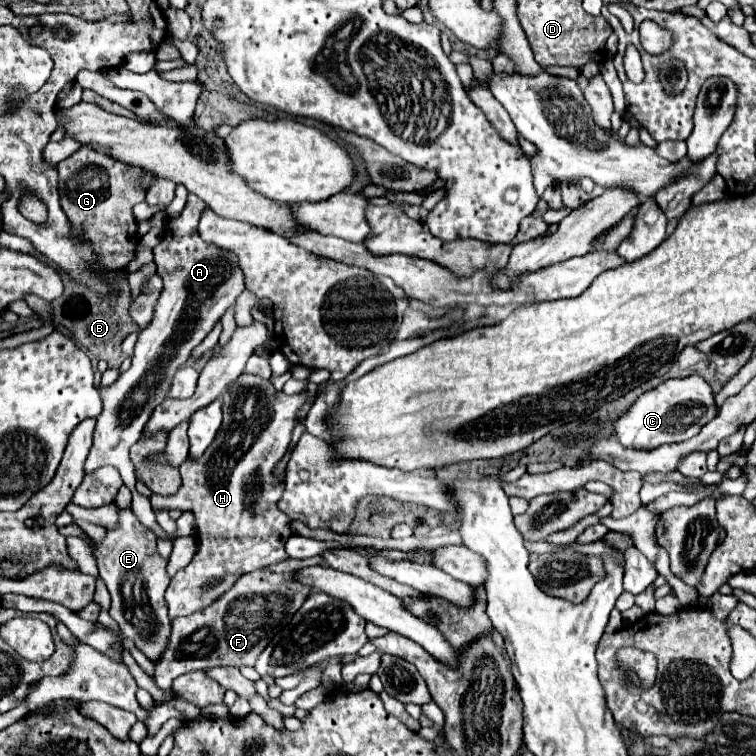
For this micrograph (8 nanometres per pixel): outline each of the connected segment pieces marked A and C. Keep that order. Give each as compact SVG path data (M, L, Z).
M188 194L188 202L180 216L168 218L166 234L162 242L154 248L154 262L158 274L164 280L164 290L158 298L152 322L140 330L136 350L132 356L132 368L122 372L114 384L108 388L98 388L102 396L102 412L96 418L94 446L86 460L86 474L100 466L114 464L123 483L132 493L132 510L138 514L140 522L146 522L150 530L156 530L158 538L170 538L156 522L154 510L148 498L136 492L135 467L130 462L130 446L142 436L146 420L154 408L166 398L174 372L186 364L192 350L206 338L206 334L216 326L222 314L236 302L244 290L244 276L238 268L238 260L232 252L226 252L214 244L206 244L198 236L198 220L202 216L202 200Z
M686 376L686 378L674 378L666 380L654 390L644 392L636 404L614 422L616 436L624 446L634 446L640 450L650 450L662 444L674 444L690 440L698 430L708 424L718 414L718 406L714 400L714 392L710 384L698 376Z

